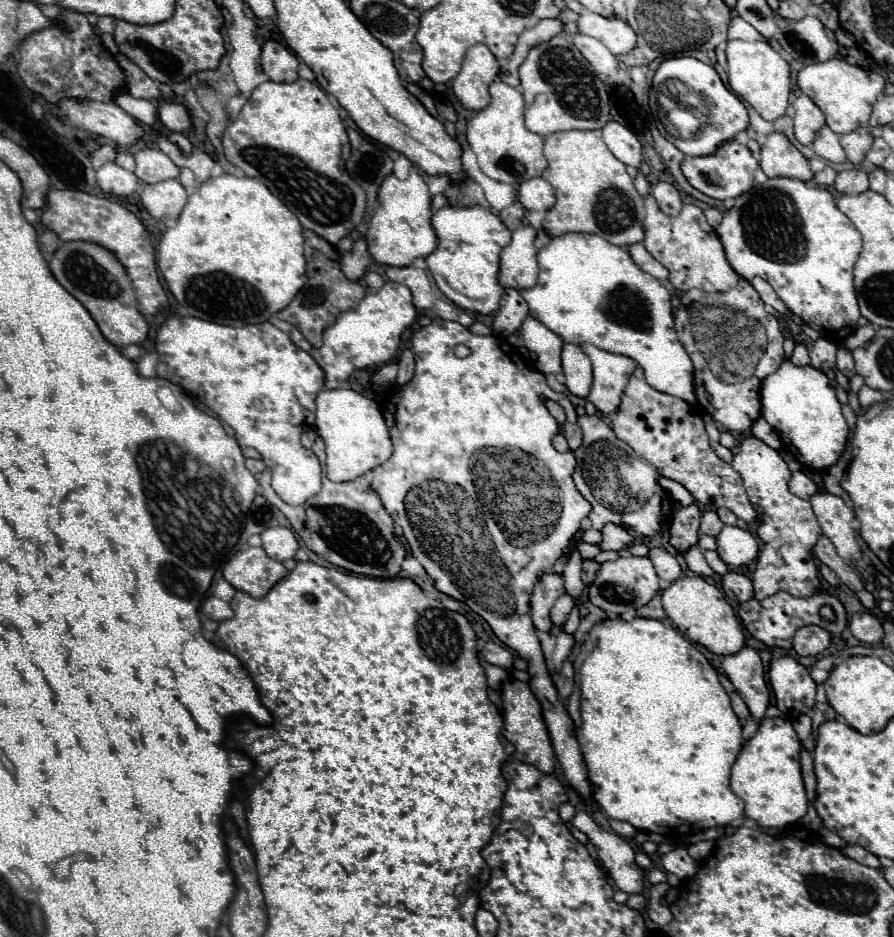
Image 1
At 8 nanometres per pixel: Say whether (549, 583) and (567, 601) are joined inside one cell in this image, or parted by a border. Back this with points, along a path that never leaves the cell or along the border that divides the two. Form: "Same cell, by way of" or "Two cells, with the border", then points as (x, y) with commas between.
Two cells, with the border (555, 628), (552, 619), (550, 618), (550, 612), (552, 606), (556, 603), (556, 600), (558, 600), (558, 598), (565, 593)

